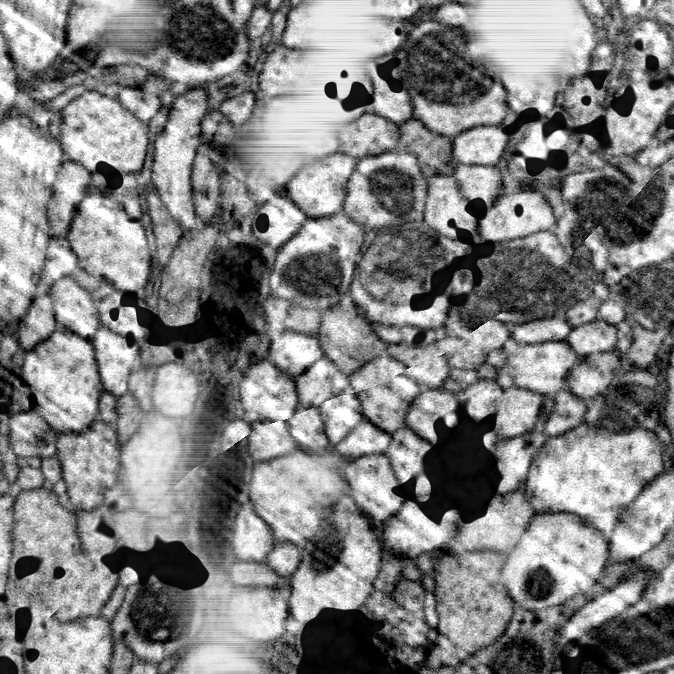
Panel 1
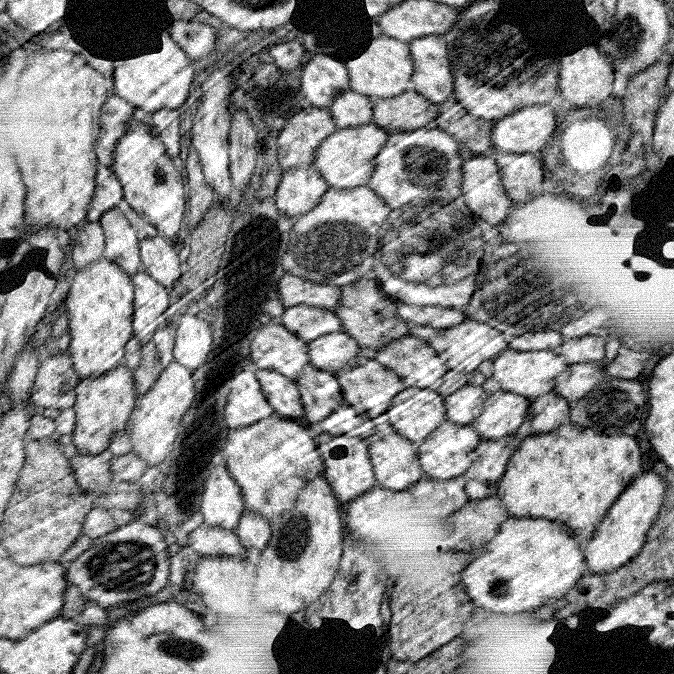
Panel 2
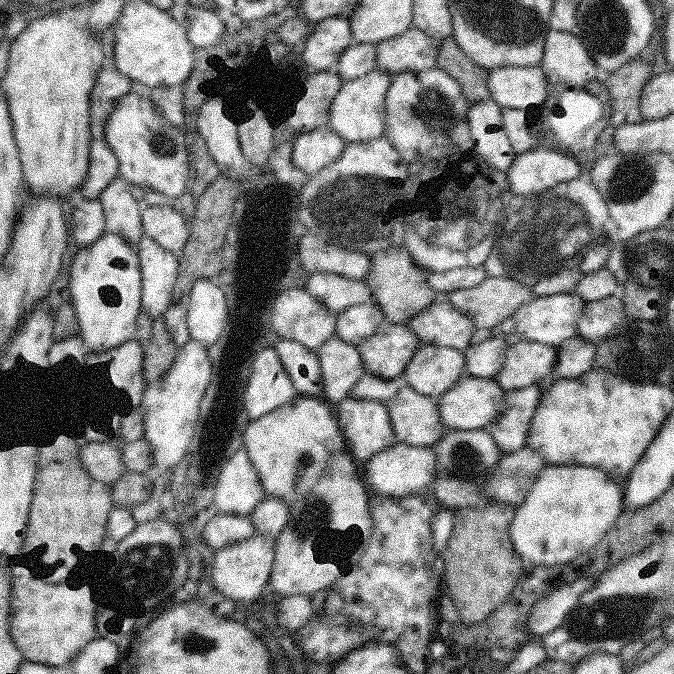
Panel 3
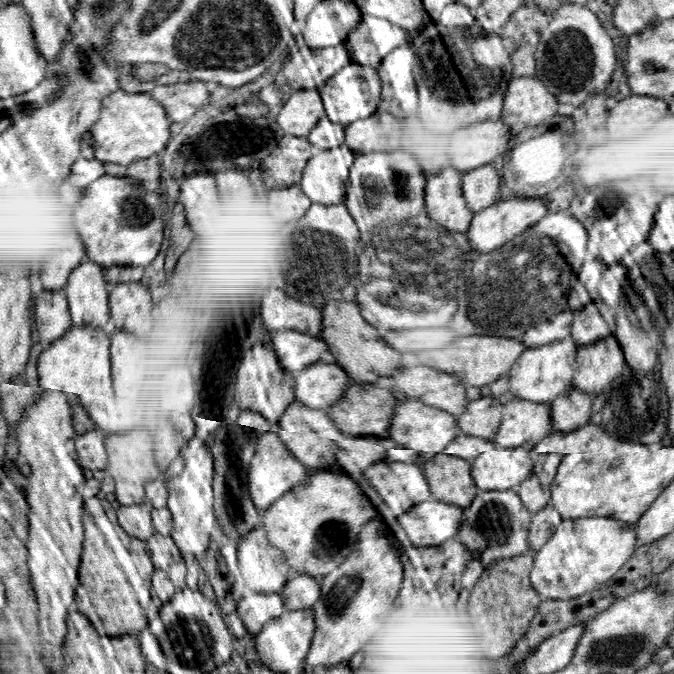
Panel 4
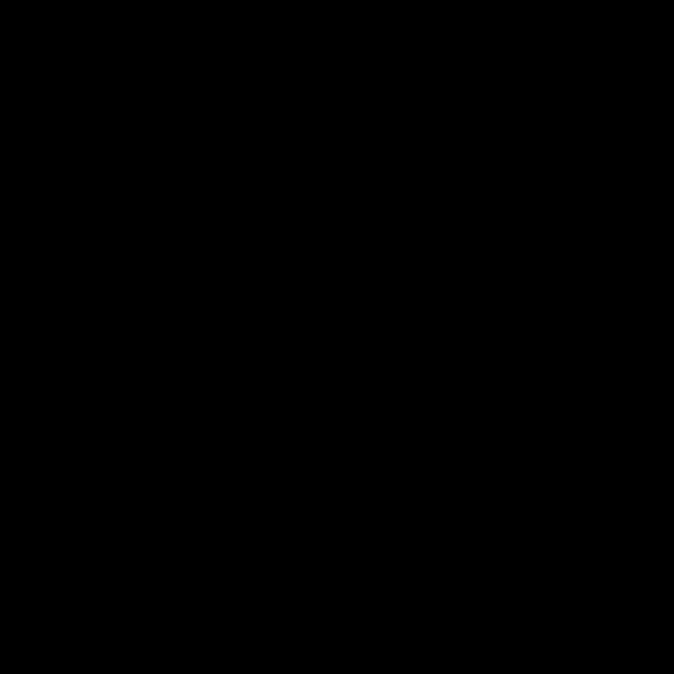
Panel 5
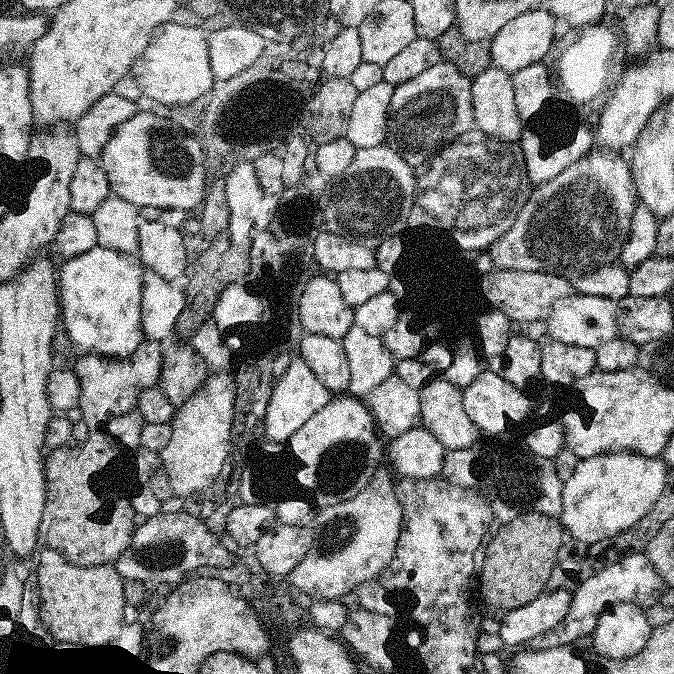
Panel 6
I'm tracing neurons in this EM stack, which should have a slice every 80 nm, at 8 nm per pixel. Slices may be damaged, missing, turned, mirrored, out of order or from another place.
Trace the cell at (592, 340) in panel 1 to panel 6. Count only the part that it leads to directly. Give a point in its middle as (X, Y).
(658, 277)

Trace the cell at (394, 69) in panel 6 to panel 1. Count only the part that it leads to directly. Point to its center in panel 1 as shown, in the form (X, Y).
(370, 135)

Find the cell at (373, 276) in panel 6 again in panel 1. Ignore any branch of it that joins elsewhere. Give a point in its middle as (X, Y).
(294, 353)

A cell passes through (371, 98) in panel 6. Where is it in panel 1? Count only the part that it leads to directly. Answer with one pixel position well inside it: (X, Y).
(319, 189)

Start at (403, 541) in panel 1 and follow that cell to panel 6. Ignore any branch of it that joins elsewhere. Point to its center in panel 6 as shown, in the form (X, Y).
(417, 454)

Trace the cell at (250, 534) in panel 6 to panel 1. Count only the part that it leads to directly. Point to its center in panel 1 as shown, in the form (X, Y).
(244, 573)

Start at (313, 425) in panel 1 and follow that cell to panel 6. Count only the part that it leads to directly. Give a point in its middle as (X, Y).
(328, 359)

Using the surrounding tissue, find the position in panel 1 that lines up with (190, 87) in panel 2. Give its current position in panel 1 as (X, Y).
(146, 149)

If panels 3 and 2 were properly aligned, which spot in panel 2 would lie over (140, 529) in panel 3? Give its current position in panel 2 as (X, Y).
(115, 529)

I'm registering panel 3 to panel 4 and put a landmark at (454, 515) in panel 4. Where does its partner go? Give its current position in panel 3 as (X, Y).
(417, 462)

